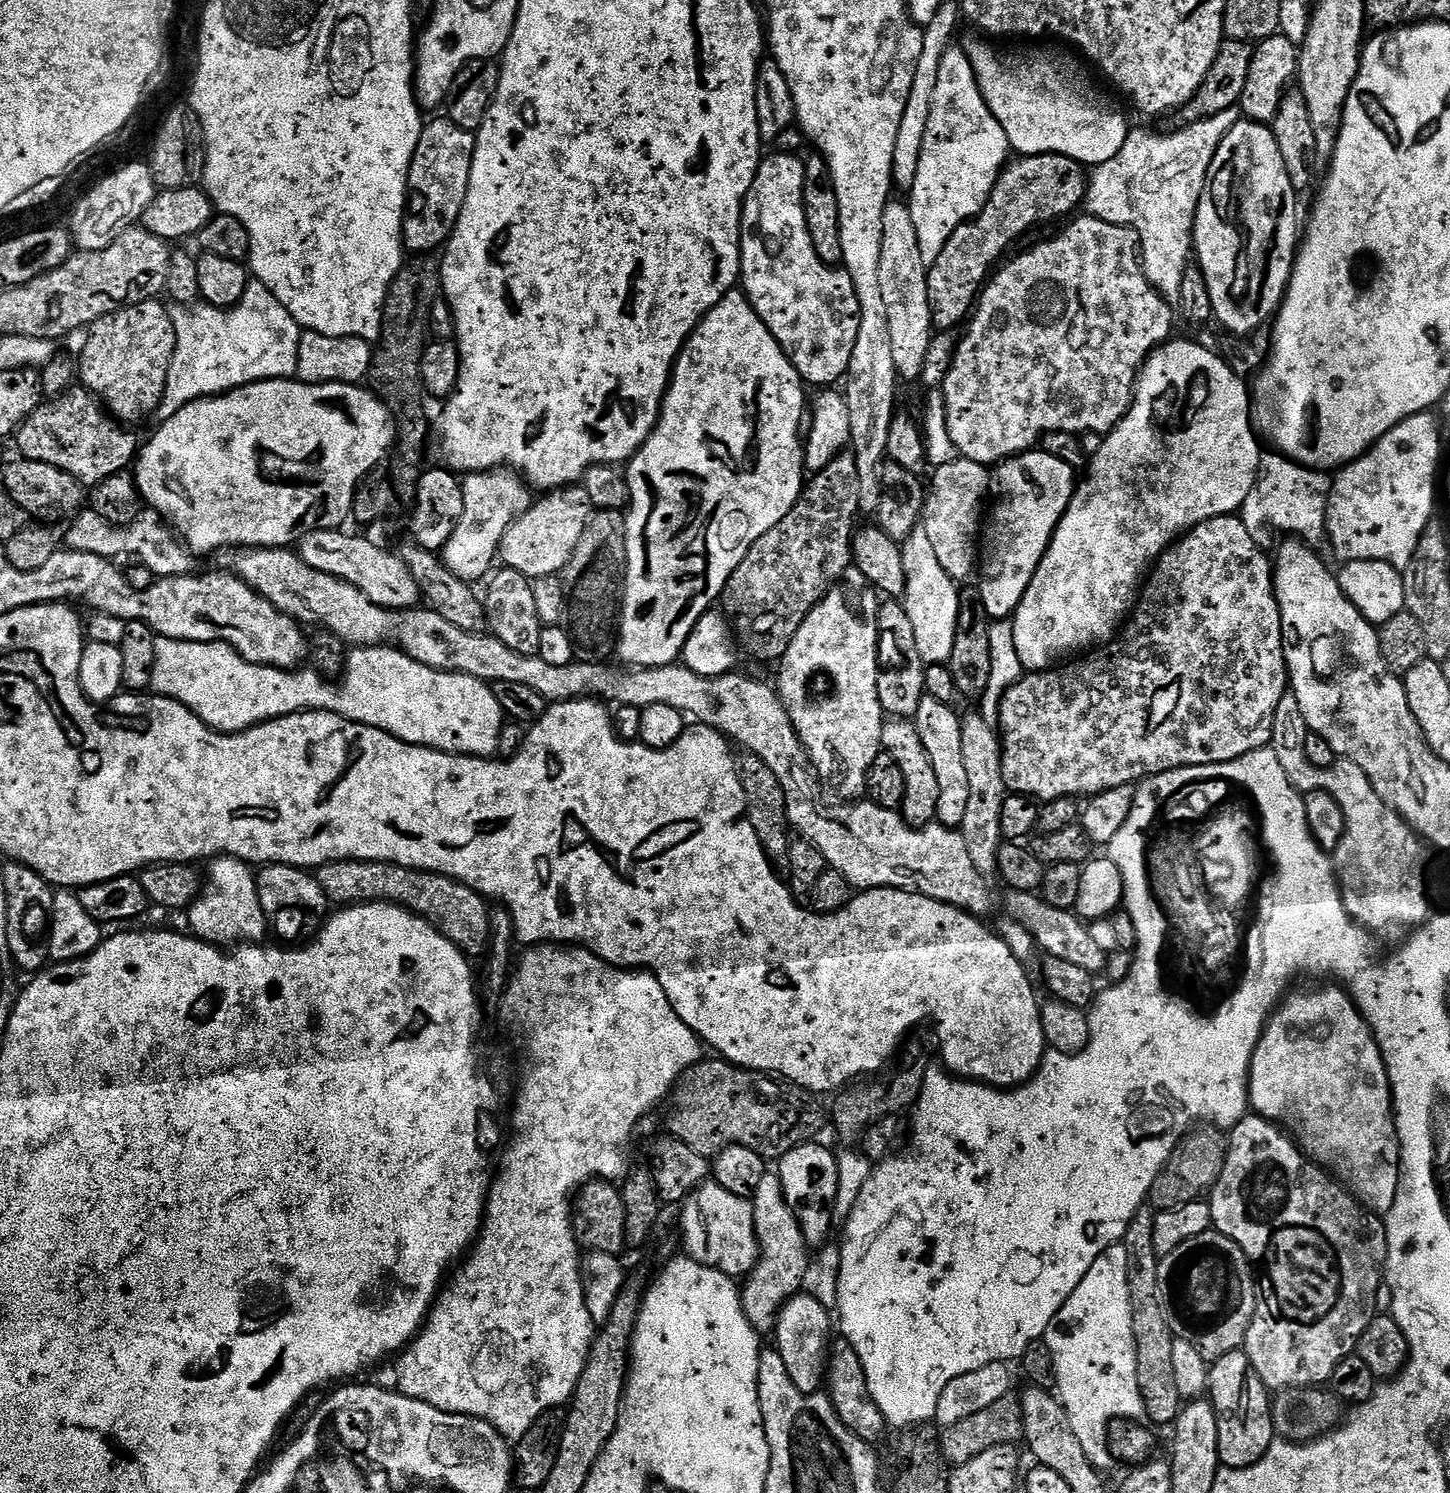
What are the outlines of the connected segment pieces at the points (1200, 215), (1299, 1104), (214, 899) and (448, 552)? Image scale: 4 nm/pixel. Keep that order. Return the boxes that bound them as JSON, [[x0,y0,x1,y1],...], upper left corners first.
[[1194,118,1302,337],[1248,987,1400,1214],[186,856,270,946],[442,470,534,581]]

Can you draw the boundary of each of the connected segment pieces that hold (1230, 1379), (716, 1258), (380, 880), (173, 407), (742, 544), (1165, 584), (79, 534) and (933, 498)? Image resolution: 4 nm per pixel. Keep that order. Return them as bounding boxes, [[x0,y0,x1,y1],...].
[[1207,1352,1274,1468],[682,1182,760,1278],[314,860,492,957],[158,279,301,417],[615,291,806,668],[998,515,1290,802],[65,508,197,578],[922,458,990,582]]

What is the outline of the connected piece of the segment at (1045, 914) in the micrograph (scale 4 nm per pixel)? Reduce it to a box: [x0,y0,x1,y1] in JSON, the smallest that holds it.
[1008,891,1106,974]

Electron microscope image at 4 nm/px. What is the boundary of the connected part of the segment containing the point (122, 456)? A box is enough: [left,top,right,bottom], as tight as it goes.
[14,386,138,486]

